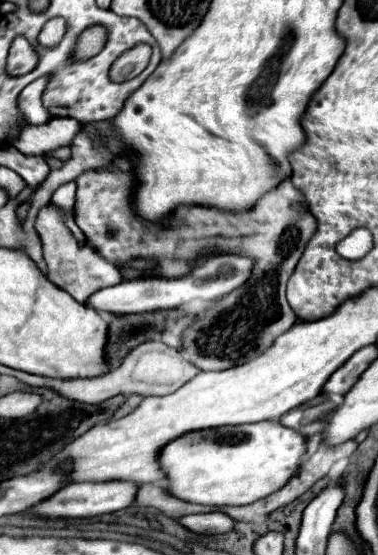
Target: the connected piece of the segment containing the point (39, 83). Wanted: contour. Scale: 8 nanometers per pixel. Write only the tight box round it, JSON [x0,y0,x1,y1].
[19,79,51,123]

